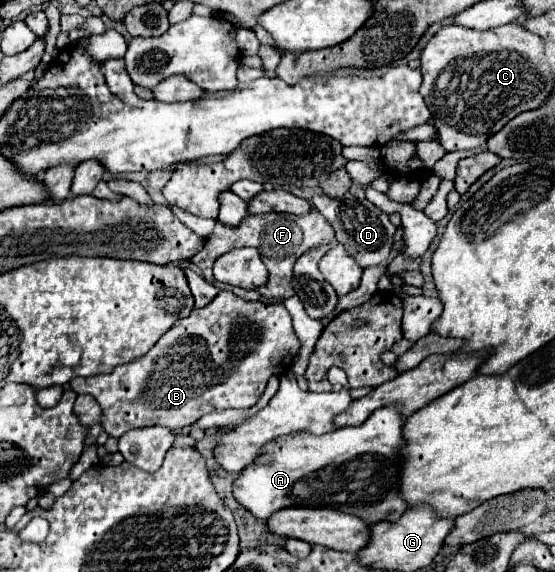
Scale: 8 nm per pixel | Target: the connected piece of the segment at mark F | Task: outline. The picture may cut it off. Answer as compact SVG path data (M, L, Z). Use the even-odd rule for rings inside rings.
M311 211L305 217L299 217L299 215L295 217L295 215L289 215L289 213L249 215L249 219L245 219L245 227L229 229L229 227L217 223L213 237L209 237L205 241L205 247L191 261L203 271L203 277L205 277L207 283L211 283L215 287L221 287L221 285L217 285L217 281L213 279L213 273L211 273L211 267L213 267L215 259L219 255L231 251L233 247L255 247L259 251L259 255L261 255L261 261L265 263L265 267L269 271L269 281L265 285L257 287L257 289L251 289L251 291L241 289L241 287L231 287L231 285L225 285L223 289L229 289L231 293L235 293L237 297L243 297L245 301L257 301L261 297L265 297L265 299L287 299L287 297L295 295L295 291L291 287L295 261L303 253L307 253L309 249L319 247L319 245L327 245L333 239L335 239L335 231L319 211Z

